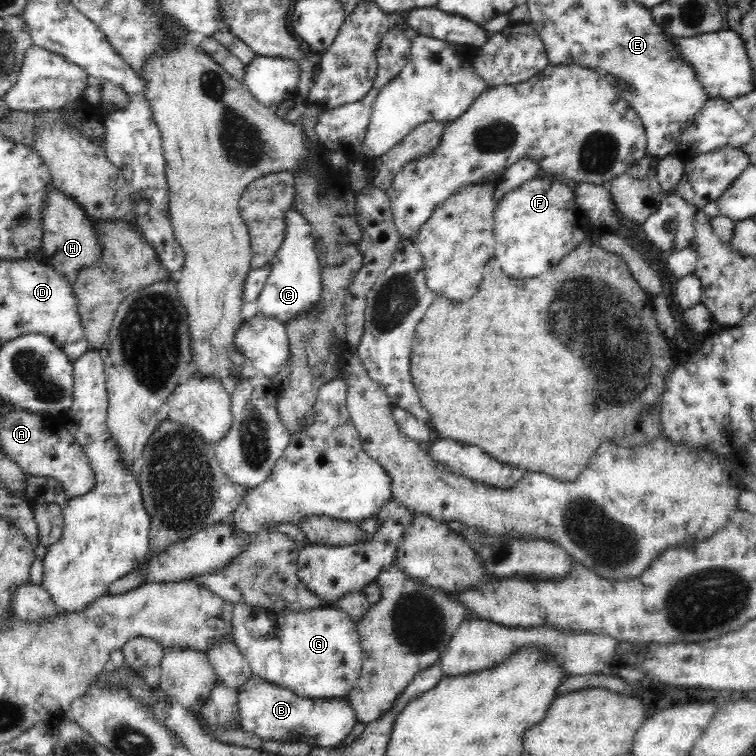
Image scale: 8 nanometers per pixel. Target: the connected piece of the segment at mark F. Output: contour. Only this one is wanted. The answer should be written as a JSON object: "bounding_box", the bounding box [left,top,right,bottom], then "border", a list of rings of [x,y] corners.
{"bounding_box":[493,175,589,278],"border":[[[542,175],[502,196],[495,206],[493,225],[494,256],[510,278],[542,275],[589,236],[588,217],[576,205],[573,191],[556,178]]]}

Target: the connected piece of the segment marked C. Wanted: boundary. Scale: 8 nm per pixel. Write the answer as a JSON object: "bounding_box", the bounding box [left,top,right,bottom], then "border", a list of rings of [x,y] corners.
{"bounding_box":[258,209,321,324],"border":[[[295,209],[284,212],[284,242],[271,260],[270,274],[258,295],[258,313],[276,318],[286,324],[298,316],[310,312],[318,304],[321,293],[321,268],[316,253],[316,238],[312,236],[311,224]]]}

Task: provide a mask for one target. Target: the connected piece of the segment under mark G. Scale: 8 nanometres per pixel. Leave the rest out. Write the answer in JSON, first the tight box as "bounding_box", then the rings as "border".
{"bounding_box":[232,603,361,699],"border":[[[244,603],[233,606],[232,637],[253,674],[310,699],[346,699],[359,680],[361,638],[357,624],[335,606],[272,613]]]}

